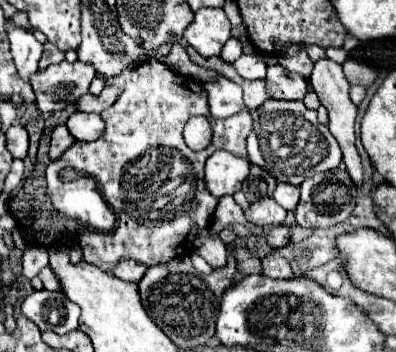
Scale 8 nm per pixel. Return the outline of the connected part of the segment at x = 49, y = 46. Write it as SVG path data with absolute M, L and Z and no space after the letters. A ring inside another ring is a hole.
M43 43L43 57L41 57L41 61L39 61L39 69L45 69L47 65L51 65L51 63L59 63L59 61L63 61L65 59L65 53L63 51L59 51L53 43Z

